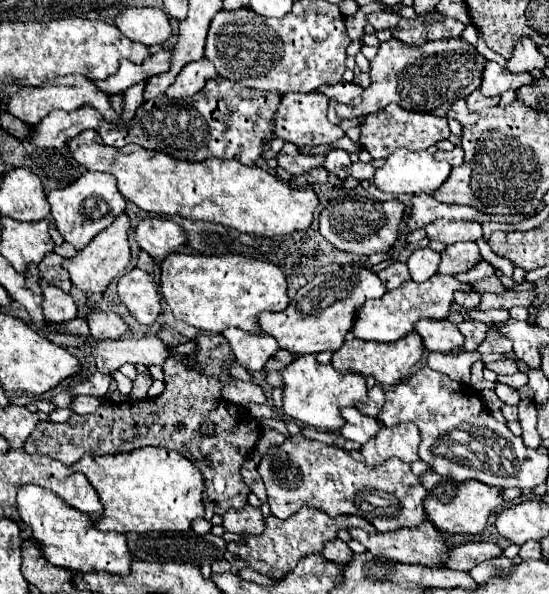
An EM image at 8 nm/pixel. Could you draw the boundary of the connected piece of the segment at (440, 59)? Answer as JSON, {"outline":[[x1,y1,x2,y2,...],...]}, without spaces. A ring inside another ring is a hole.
{"outline":[[449,38,449,40,427,42,415,48,399,44,399,40,381,42,377,48,377,56,369,60,371,84,361,92,361,104,359,106,339,104,337,114,341,118,367,116,395,102,409,112,445,116,445,112,455,100,467,98,469,92,481,86,481,74,485,62,487,60,479,56,477,50,465,40]]}

